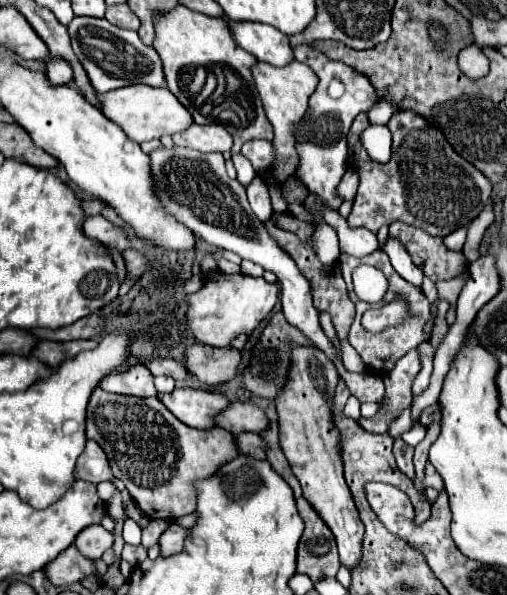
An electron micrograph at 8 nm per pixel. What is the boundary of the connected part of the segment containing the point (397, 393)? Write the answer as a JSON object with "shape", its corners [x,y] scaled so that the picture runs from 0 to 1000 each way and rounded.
{"shape":[[[813,585],[801,598],[781,608],[781,618],[755,634],[759,647],[757,679],[742,699],[710,703],[710,716],[726,726],[742,726],[746,719],[769,719],[769,709],[793,696],[797,686],[809,686],[813,676],[813,642],[828,625],[828,592]]]}

